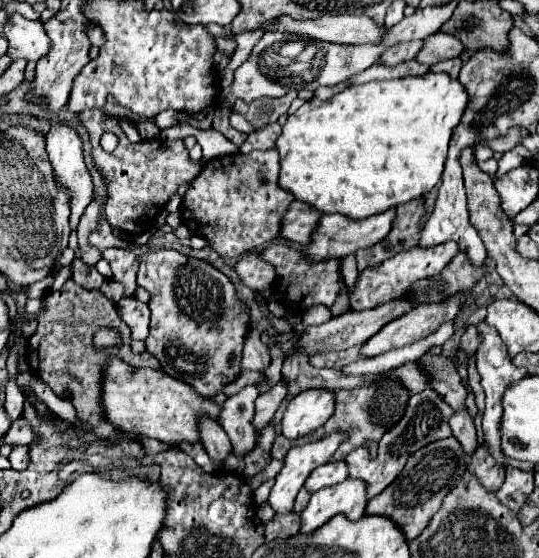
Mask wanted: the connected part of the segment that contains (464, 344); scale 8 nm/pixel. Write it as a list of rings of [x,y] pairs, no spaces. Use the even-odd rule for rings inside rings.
[[[468,326],[468,328],[466,328],[466,332],[464,332],[462,338],[460,338],[460,346],[458,346],[458,348],[466,354],[466,360],[474,354],[474,350],[478,348],[478,332],[476,332],[474,326]]]

